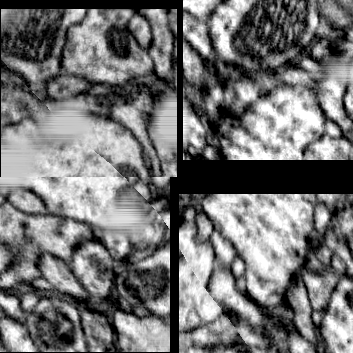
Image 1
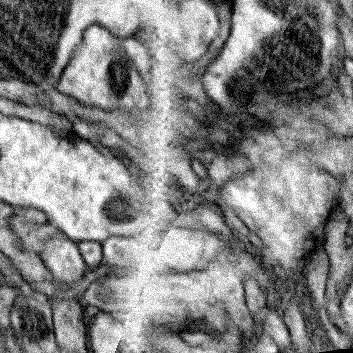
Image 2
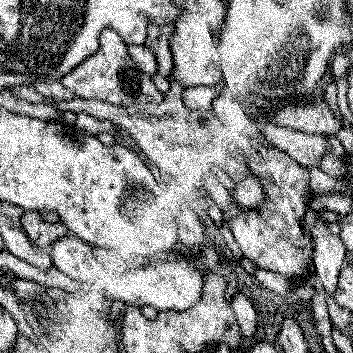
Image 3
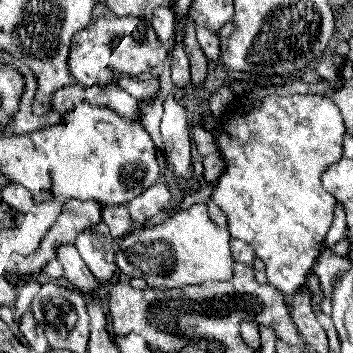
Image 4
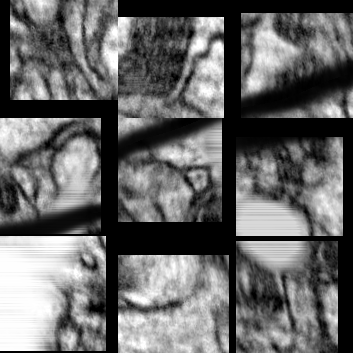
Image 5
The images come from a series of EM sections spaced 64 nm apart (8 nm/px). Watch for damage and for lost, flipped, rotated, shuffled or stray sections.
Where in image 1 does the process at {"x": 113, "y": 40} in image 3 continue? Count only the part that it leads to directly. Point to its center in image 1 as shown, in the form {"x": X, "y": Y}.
{"x": 98, "y": 47}

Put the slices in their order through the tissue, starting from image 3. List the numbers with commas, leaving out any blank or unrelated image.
3, 2, 5, 1, 4

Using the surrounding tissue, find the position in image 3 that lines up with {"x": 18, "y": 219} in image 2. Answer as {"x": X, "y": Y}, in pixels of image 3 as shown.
{"x": 27, "y": 221}

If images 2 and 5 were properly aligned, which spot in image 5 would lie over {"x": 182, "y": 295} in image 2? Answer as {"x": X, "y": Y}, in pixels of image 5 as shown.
{"x": 160, "y": 333}

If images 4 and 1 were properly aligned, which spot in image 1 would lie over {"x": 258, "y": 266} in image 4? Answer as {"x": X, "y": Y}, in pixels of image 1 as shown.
{"x": 241, "y": 275}

